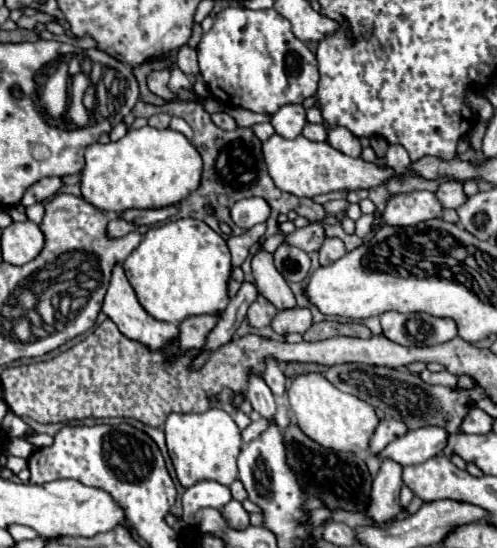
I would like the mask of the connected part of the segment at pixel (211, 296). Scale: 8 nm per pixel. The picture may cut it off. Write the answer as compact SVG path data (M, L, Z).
M181 218L177 222L165 222L161 226L149 228L149 232L143 236L141 244L129 254L129 258L123 262L125 276L129 284L133 286L139 304L157 320L179 324L181 320L189 316L199 314L211 314L211 312L223 312L229 304L227 296L227 282L231 276L231 252L227 246L227 240L213 232L205 222L193 220L193 218Z

